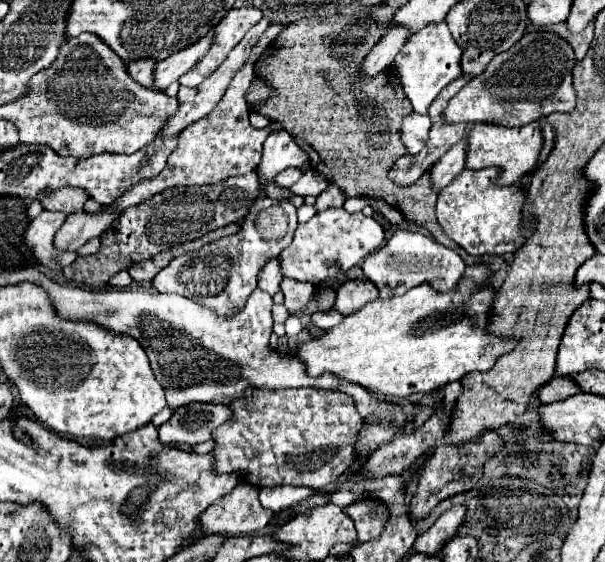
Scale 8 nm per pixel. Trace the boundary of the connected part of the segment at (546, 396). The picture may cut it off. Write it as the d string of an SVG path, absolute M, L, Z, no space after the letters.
M554 376L548 384L544 384L536 396L540 398L542 404L552 404L552 402L560 402L560 400L566 400L574 394L578 394L580 388L578 384L574 384L572 378L560 378L560 376Z

